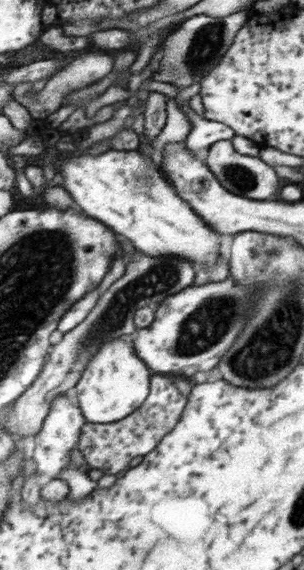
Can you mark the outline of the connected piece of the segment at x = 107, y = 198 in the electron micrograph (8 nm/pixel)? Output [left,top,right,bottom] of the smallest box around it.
[56,149,223,268]

